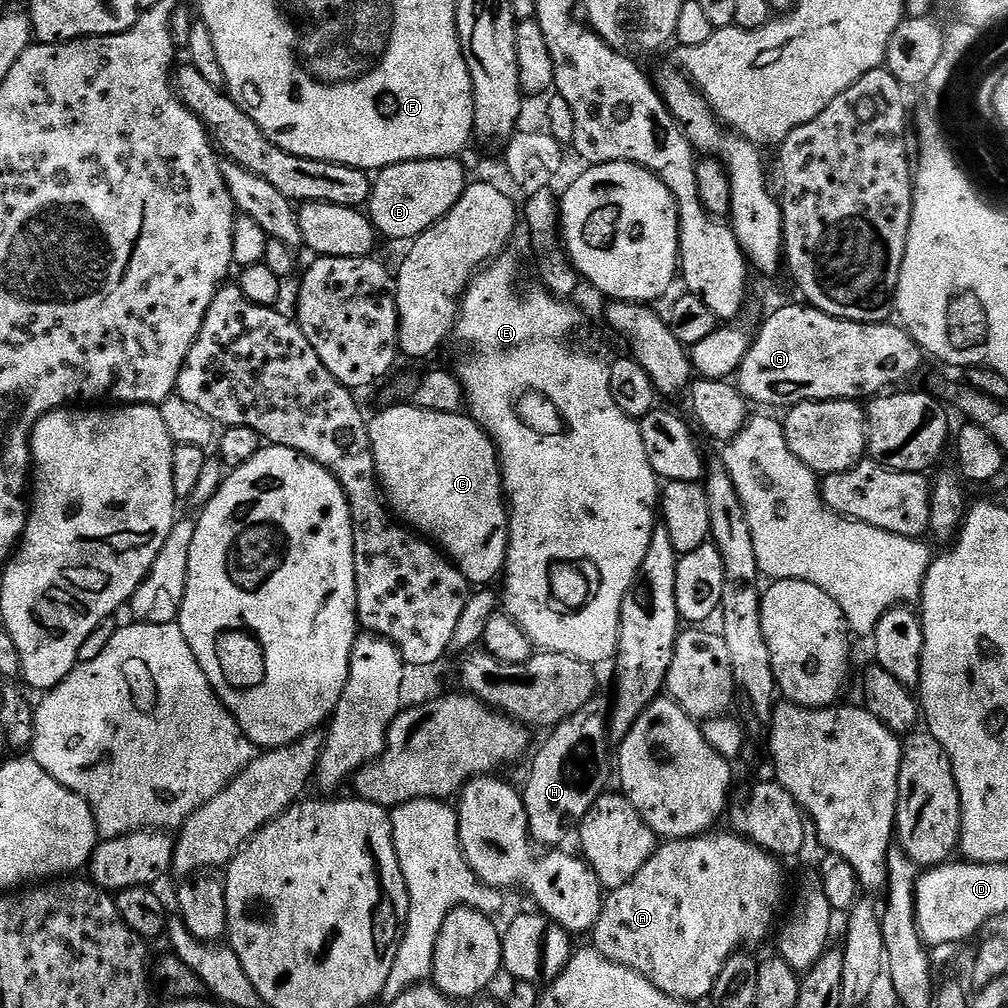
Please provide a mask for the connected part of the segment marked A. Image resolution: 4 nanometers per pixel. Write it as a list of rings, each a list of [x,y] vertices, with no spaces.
[[[705,834],[694,836],[690,840],[669,840],[661,843],[656,853],[626,882],[626,886],[613,888],[603,897],[601,914],[590,931],[591,943],[596,951],[601,952],[607,960],[618,966],[626,966],[634,970],[642,978],[646,978],[662,994],[673,996],[676,1000],[695,1002],[703,998],[711,997],[714,990],[714,982],[718,982],[718,974],[722,974],[722,966],[737,952],[741,951],[744,944],[760,944],[768,936],[768,931],[777,923],[776,911],[780,908],[780,899],[784,896],[784,876],[779,872],[781,861],[770,852],[753,844],[751,840],[739,834],[727,834],[728,836],[716,836],[717,834]]]

